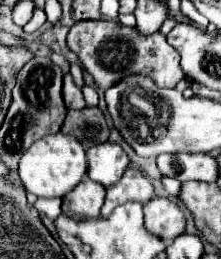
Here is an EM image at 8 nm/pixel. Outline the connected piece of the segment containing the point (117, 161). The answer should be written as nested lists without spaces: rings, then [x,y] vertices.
[[[102,142],[86,150],[88,154],[88,178],[104,188],[114,186],[126,172],[130,160],[118,142]]]

